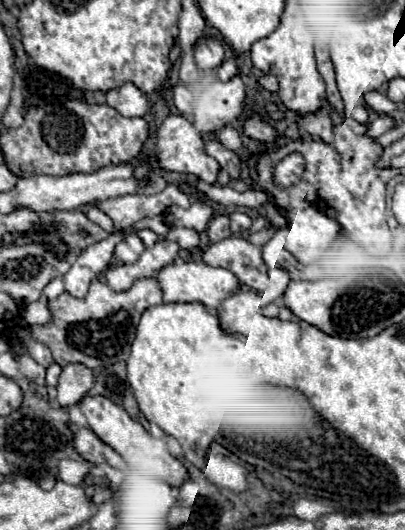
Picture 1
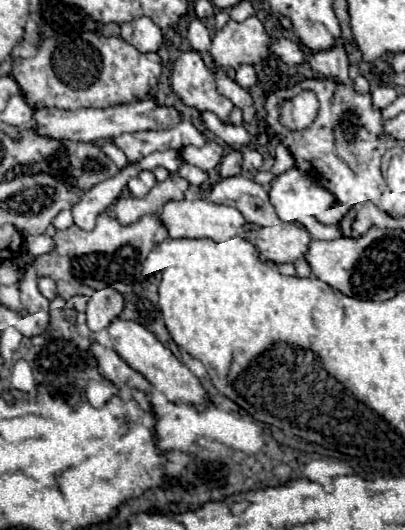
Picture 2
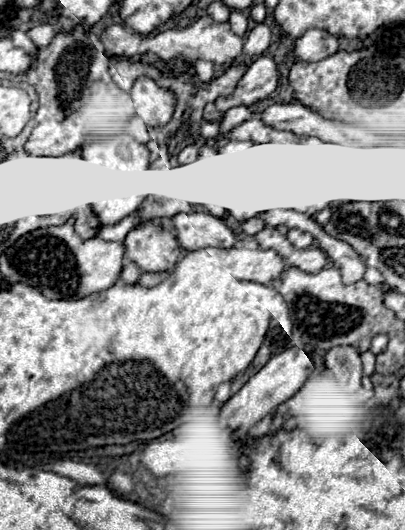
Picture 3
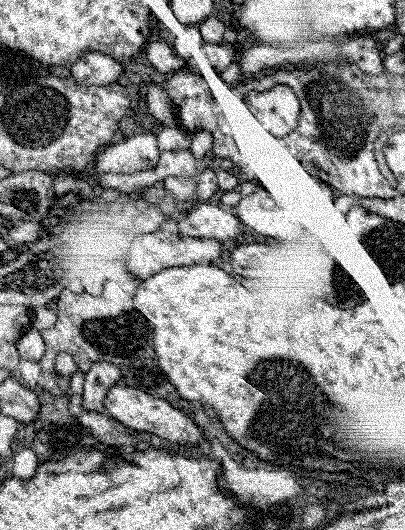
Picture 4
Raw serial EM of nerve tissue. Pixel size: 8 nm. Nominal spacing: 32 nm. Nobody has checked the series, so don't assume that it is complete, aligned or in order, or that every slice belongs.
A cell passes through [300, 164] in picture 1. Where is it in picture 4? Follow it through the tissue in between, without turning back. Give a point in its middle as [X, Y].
[274, 111]

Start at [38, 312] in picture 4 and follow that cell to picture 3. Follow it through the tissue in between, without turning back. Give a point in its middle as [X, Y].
[402, 305]

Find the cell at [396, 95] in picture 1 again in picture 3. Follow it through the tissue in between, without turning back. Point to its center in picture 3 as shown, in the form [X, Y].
[25, 0]

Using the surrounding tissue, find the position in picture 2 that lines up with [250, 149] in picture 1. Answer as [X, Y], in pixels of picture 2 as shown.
[264, 89]

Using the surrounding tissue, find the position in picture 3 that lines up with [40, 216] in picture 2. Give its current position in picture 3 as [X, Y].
[394, 277]

